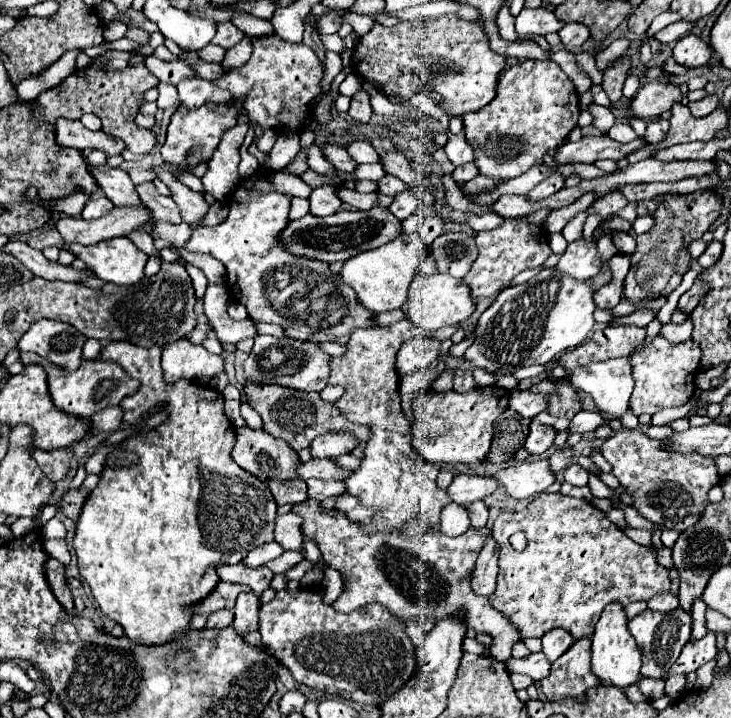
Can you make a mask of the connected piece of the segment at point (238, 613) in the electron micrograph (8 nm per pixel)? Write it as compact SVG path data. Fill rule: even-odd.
M241 592L237 596L233 626L239 634L247 634L259 628L259 608L261 608L261 600L257 594Z

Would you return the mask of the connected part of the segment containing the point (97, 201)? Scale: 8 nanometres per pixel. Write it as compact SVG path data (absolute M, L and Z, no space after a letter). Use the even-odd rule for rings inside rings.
M93 196L93 198L89 198L89 202L85 204L81 216L87 218L87 220L95 220L95 218L99 218L99 216L105 216L111 208L113 208L111 200L107 200L105 196Z

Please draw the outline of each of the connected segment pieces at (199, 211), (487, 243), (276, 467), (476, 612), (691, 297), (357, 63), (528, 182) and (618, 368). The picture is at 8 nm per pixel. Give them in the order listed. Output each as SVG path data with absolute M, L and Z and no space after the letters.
M157 166L155 170L159 172L159 178L173 190L173 200L175 200L177 206L181 208L183 222L187 222L187 224L193 226L193 228L199 228L199 226L201 226L201 220L205 218L205 214L207 214L207 210L209 210L209 204L203 200L203 194L191 192L187 186L179 184L179 182L167 172L165 166Z
M505 220L495 230L477 232L477 248L479 256L467 276L463 278L465 284L471 288L471 296L477 302L479 296L495 296L501 290L505 290L511 280L527 270L527 268L539 268L545 260L553 254L549 248L549 232L543 224L533 224L527 220Z
M247 426L237 428L233 458L241 468L263 482L299 478L297 466L301 460L297 452L287 442L267 436L265 430L251 430Z
M307 500L299 506L293 508L293 512L299 512L299 516L303 516L303 524L301 524L301 532L305 538L313 538L319 544L319 550L323 554L323 560L333 566L335 570L345 574L347 580L347 590L333 602L333 606L339 612L353 612L359 606L371 604L371 602L379 602L385 608L389 608L391 614L399 616L403 622L409 622L415 616L429 616L433 620L439 620L443 616L449 616L451 612L467 612L467 626L473 628L475 632L485 632L493 638L491 644L491 656L505 662L507 658L511 658L511 648L515 642L521 640L519 630L497 610L493 610L493 606L489 604L489 598L481 598L477 594L473 594L471 584L467 580L467 574L471 572L471 568L475 566L477 554L481 550L483 540L487 540L489 528L469 528L463 536L457 538L449 538L443 532L425 532L419 534L417 524L407 524L407 528L403 528L403 532L399 534L383 534L383 532L375 532L371 536L363 534L357 522L349 522L345 518L343 512L339 510L321 510L317 500Z
M697 276L695 284L681 296L681 300L679 300L679 308L685 310L685 312L689 314L691 310L695 310L695 306L699 304L699 300L701 300L709 290L711 290L711 284L703 282L703 280Z
M441 16L425 22L399 22L393 28L375 24L367 36L359 38L353 52L355 52L355 60L351 62L353 72L363 80L375 82L385 96L401 94L403 98L411 98L417 94L417 88L423 82L431 82L431 88L443 96L443 110L449 116L463 116L467 112L481 110L485 104L489 104L495 98L499 74L507 64L505 56L495 54L491 50L489 38L479 24L461 20L457 16Z
M541 164L541 168L531 168L531 170L525 172L523 176L513 178L513 180L507 180L507 182L503 182L503 184L499 184L497 188L493 188L491 192L481 192L475 202L477 202L479 206L485 206L485 204L495 202L495 200L497 200L499 196L503 196L503 194L529 194L529 192L539 184L539 180L543 180L545 174L547 174L547 166Z
M613 358L607 362L593 362L575 368L569 374L569 382L577 390L587 392L601 412L627 412L629 396L633 390L631 366L627 358Z

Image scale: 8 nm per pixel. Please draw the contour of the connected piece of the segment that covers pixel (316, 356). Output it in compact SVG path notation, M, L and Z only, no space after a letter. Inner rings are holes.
M255 336L253 350L249 358L245 360L245 374L251 382L269 382L269 384L283 384L287 388L305 390L305 392L321 392L327 386L329 380L329 360L331 356L323 352L315 342L311 340L295 340L289 336L275 338L275 336Z

